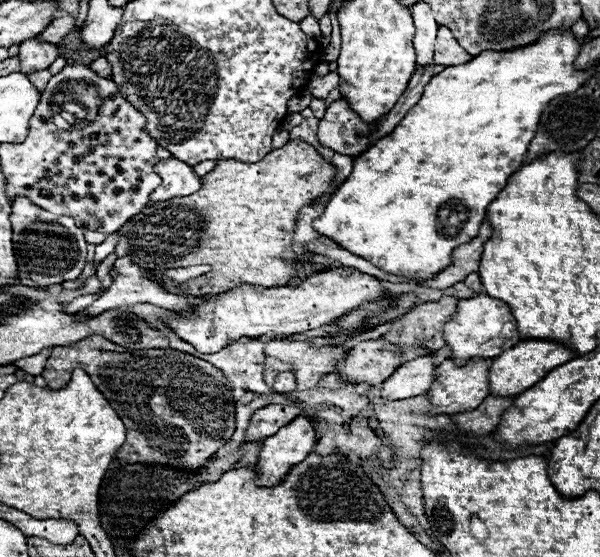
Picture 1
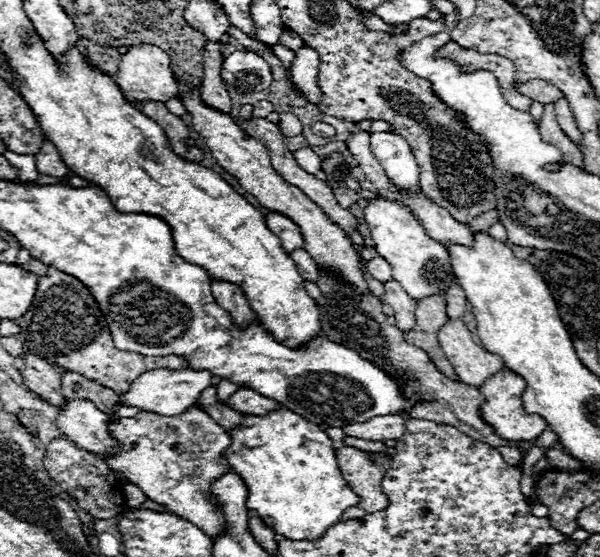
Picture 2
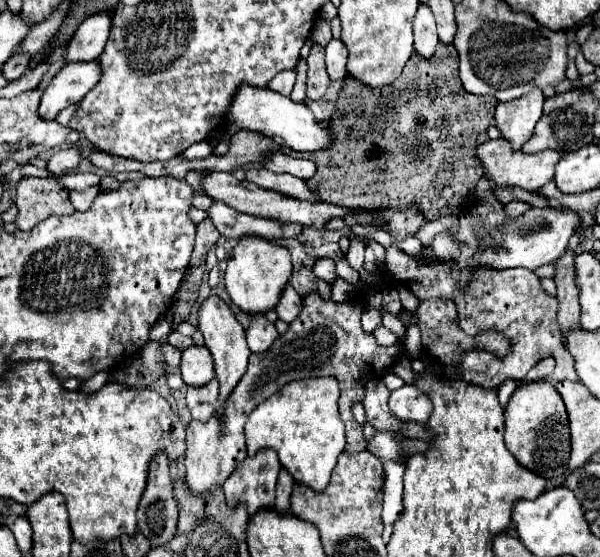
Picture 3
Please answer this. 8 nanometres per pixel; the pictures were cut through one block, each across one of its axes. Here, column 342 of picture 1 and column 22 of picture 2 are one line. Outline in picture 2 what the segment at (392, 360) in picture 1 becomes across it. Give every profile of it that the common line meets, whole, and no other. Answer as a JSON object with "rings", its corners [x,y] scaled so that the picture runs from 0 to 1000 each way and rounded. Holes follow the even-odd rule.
{"rings":[[[43,632],[33,671],[40,689],[87,729],[103,729],[110,722],[100,700],[100,661],[83,657],[80,646],[70,646],[57,632]]]}

